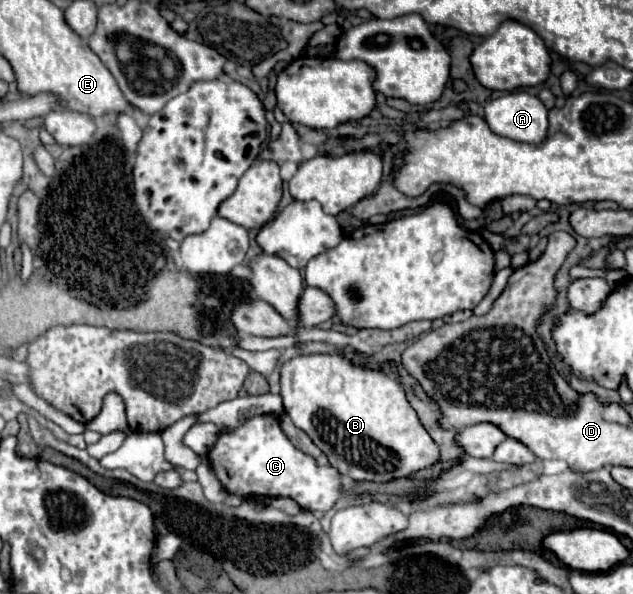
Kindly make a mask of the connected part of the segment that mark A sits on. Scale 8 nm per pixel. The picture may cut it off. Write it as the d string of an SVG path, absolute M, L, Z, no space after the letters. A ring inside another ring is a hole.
M509 92L505 96L499 96L495 100L489 100L485 104L485 122L489 128L505 138L517 140L517 142L543 142L543 134L547 134L547 108L537 96L531 96L527 92Z

